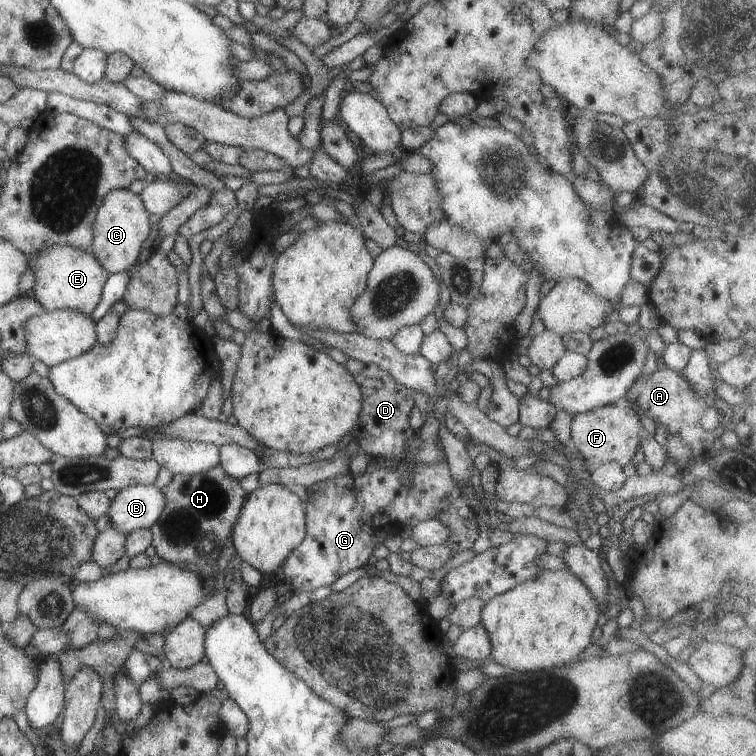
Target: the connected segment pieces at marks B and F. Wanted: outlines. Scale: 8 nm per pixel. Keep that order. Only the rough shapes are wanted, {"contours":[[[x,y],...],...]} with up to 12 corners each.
{"contours":[[[153,484],[117,491],[106,515],[127,536],[153,526],[164,504]],[[613,403],[574,414],[570,446],[590,467],[622,467],[643,427]]]}

